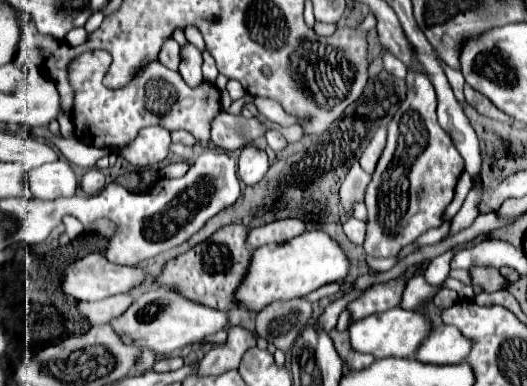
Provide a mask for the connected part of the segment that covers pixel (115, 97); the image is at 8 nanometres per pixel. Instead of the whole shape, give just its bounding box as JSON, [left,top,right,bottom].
[68,50,220,148]

